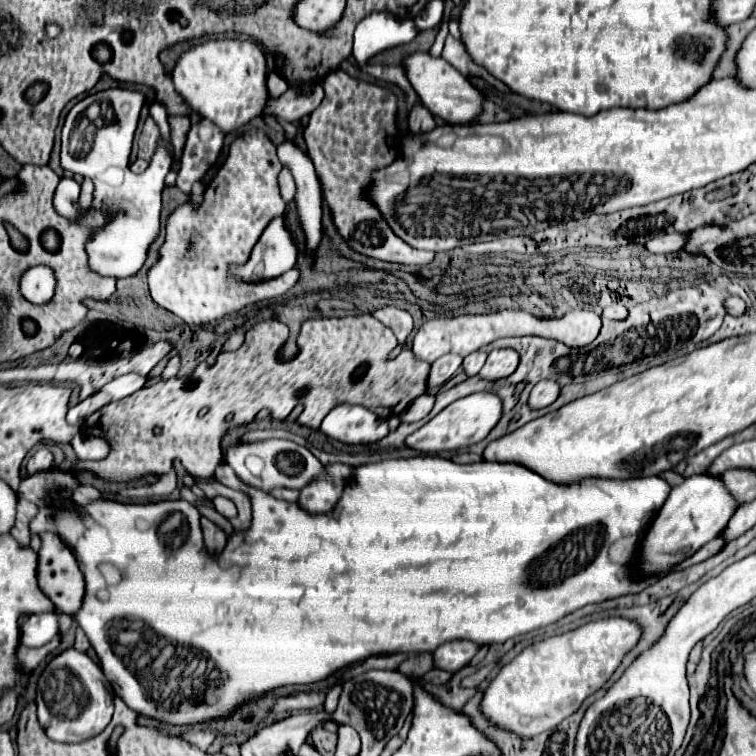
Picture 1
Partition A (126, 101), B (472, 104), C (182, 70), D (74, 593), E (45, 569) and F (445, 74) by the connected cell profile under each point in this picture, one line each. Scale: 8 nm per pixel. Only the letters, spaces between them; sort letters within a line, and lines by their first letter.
A
B F
C
D E

